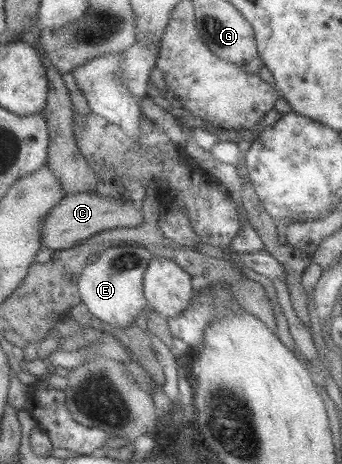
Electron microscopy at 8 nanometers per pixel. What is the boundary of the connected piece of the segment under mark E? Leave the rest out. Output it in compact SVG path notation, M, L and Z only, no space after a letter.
M120 243L112 248L106 249L96 261L84 267L77 281L77 288L80 301L86 305L92 317L116 329L127 329L133 325L137 315L148 307L143 296L142 278L150 260L153 260L153 258L152 253L148 252L140 244Z

